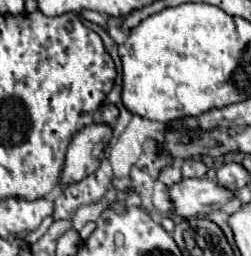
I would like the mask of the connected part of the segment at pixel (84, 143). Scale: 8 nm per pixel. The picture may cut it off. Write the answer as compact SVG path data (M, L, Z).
M87 125L79 133L75 133L69 149L67 149L67 161L61 171L59 187L67 189L71 181L81 181L87 177L87 173L95 173L99 167L99 159L93 159L95 145L101 141L103 145L111 139L111 127L107 125Z

